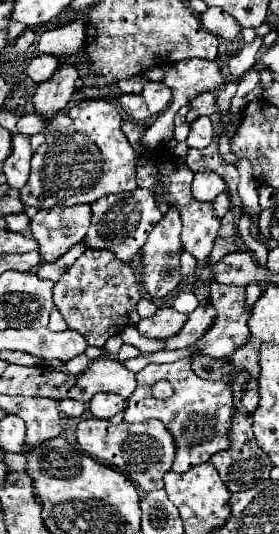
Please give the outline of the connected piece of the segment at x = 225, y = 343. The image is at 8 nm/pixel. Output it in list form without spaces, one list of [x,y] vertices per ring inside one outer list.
[[[213,281],[211,305],[217,309],[217,319],[213,329],[209,329],[209,333],[197,341],[197,353],[209,357],[227,357],[251,337],[247,329],[249,309],[245,307],[245,287],[219,285]]]

